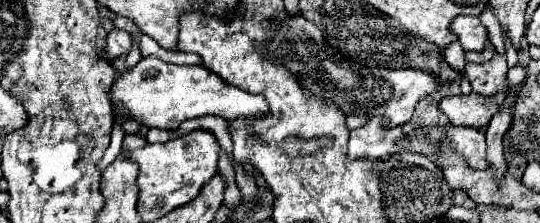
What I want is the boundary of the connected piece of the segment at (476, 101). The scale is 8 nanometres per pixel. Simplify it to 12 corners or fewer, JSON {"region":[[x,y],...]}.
{"region":[[454,95],[440,111],[452,125],[482,129],[506,95]]}

